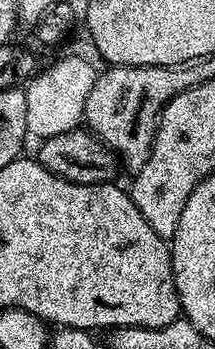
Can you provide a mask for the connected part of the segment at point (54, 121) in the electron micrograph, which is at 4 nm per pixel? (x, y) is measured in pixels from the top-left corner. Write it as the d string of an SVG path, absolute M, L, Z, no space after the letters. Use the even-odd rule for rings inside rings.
M70 54L67 58L58 58L51 66L45 66L29 79L25 87L28 100L28 120L26 129L38 140L60 136L60 132L79 129L83 125L84 104L88 104L88 92L99 76L99 71L86 58Z

